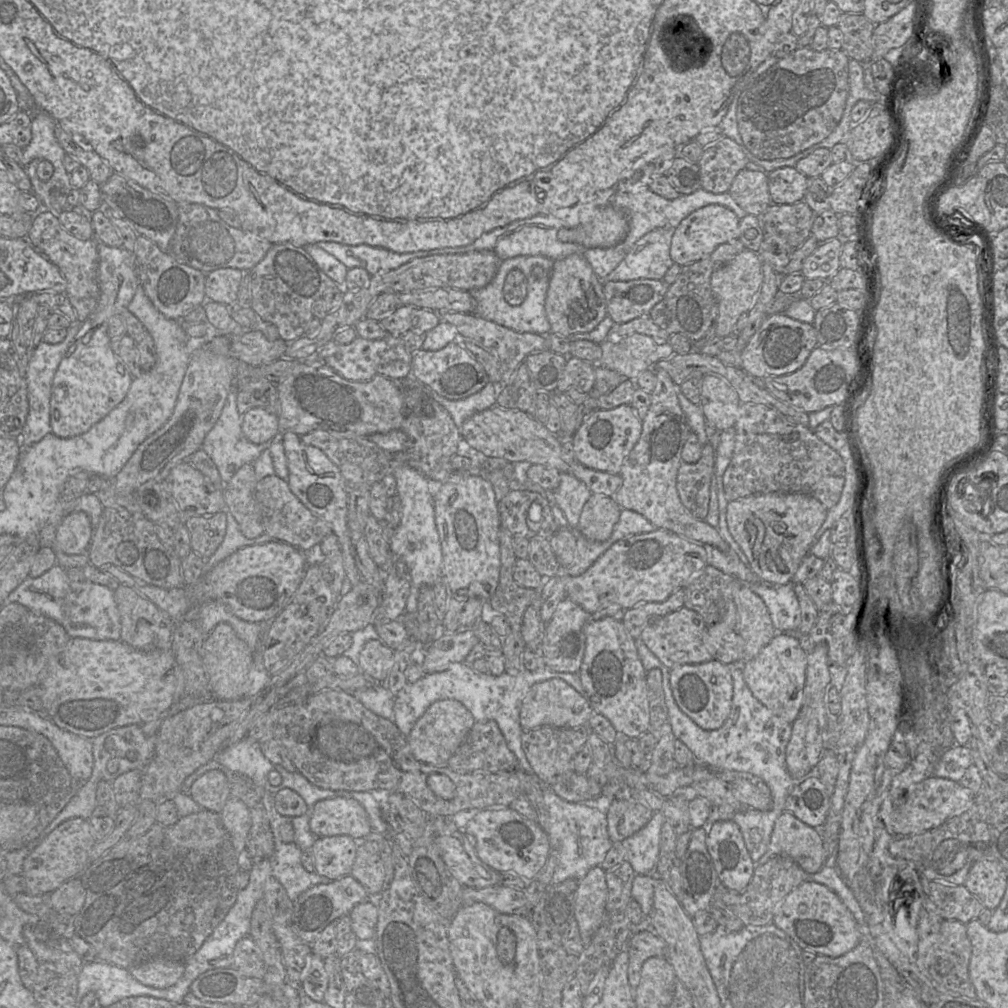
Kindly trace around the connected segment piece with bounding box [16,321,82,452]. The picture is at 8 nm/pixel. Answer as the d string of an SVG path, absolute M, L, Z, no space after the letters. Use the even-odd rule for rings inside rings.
M79 321L71 323L67 328L67 335L62 342L58 344L48 344L42 341L31 351L26 374L29 413L22 432L16 438L20 452L27 451L32 445L39 442L47 434L51 433L50 399L53 378L62 358L72 345L81 327L81 323L82 322Z

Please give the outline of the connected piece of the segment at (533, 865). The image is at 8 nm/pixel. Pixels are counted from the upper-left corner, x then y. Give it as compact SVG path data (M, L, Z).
M511 807L481 809L464 827L473 842L476 855L486 865L498 872L514 872L533 879L542 869L550 852L549 837L535 821L520 815Z

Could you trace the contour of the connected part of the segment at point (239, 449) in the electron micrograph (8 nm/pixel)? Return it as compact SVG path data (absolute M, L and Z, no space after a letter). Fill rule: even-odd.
M234 385L228 394L219 419L205 436L201 449L215 464L222 480L222 484L225 485L239 468L245 464L253 464L267 448L269 448L269 443L254 444L247 440L243 435L241 429L241 415L237 409L237 388Z

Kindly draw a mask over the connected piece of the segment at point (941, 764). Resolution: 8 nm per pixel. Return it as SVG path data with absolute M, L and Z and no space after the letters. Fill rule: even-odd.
M953 745L945 750L935 765L933 776L960 782L967 768L974 764L970 746Z

